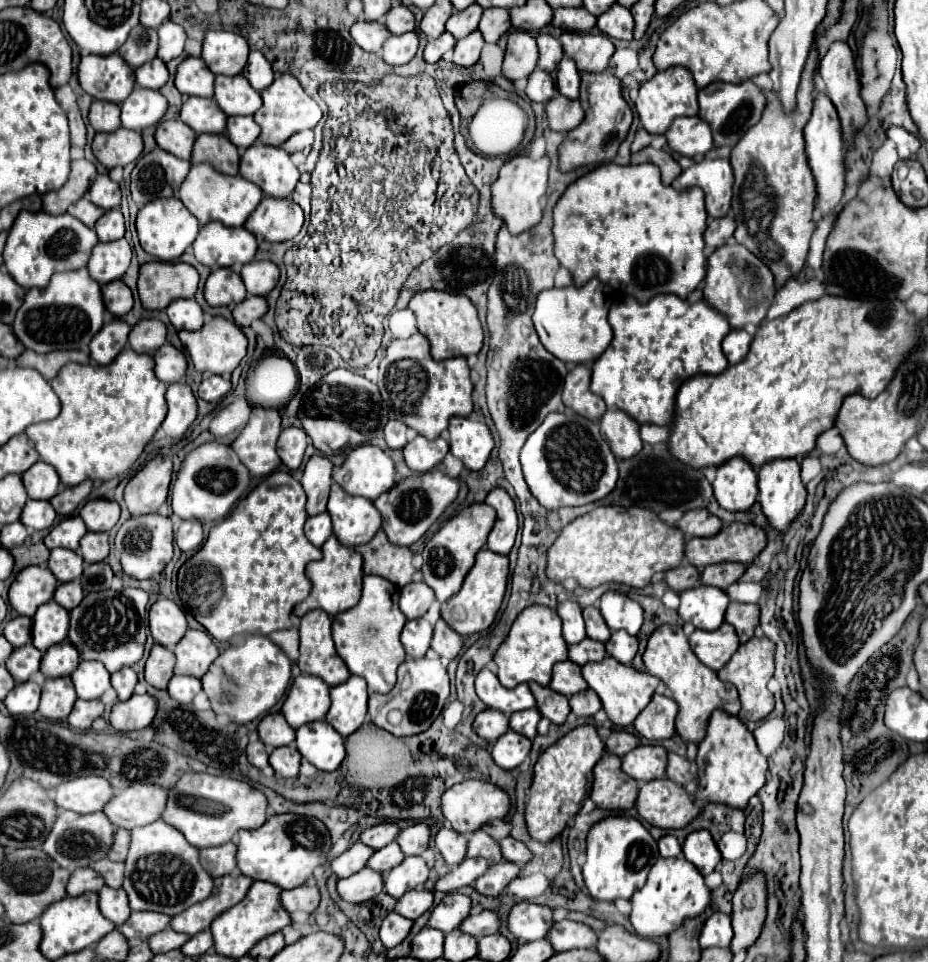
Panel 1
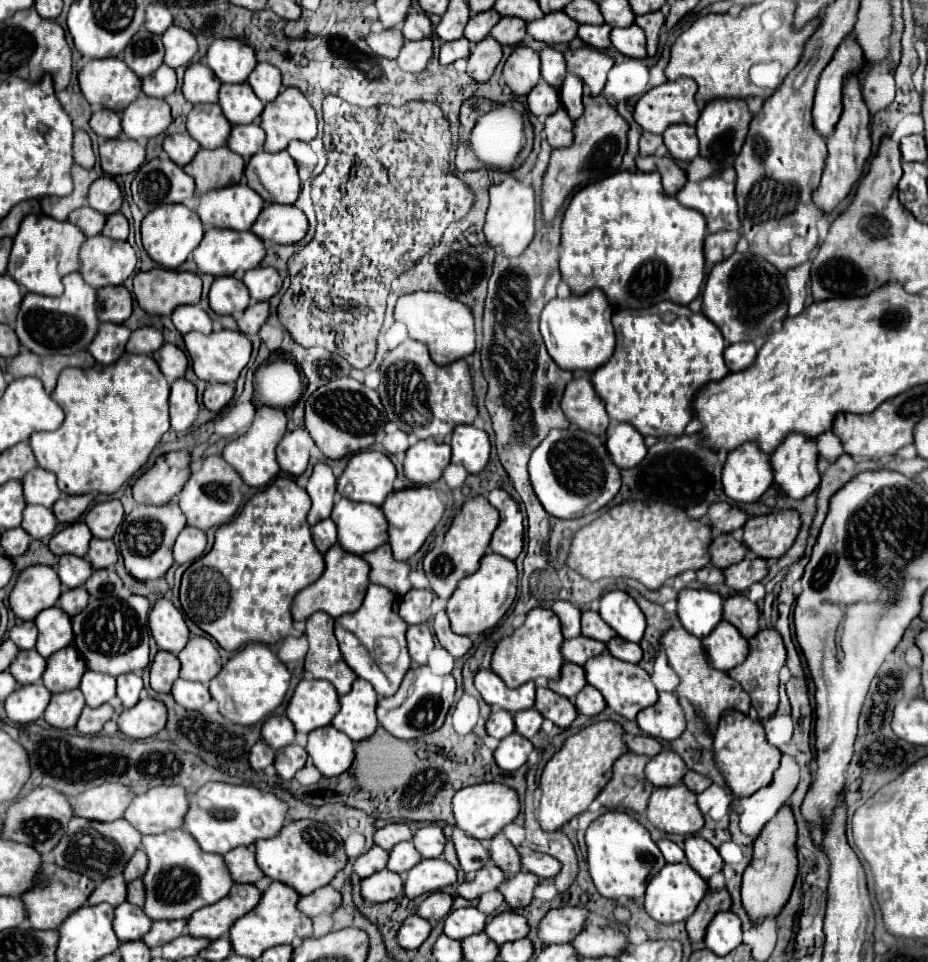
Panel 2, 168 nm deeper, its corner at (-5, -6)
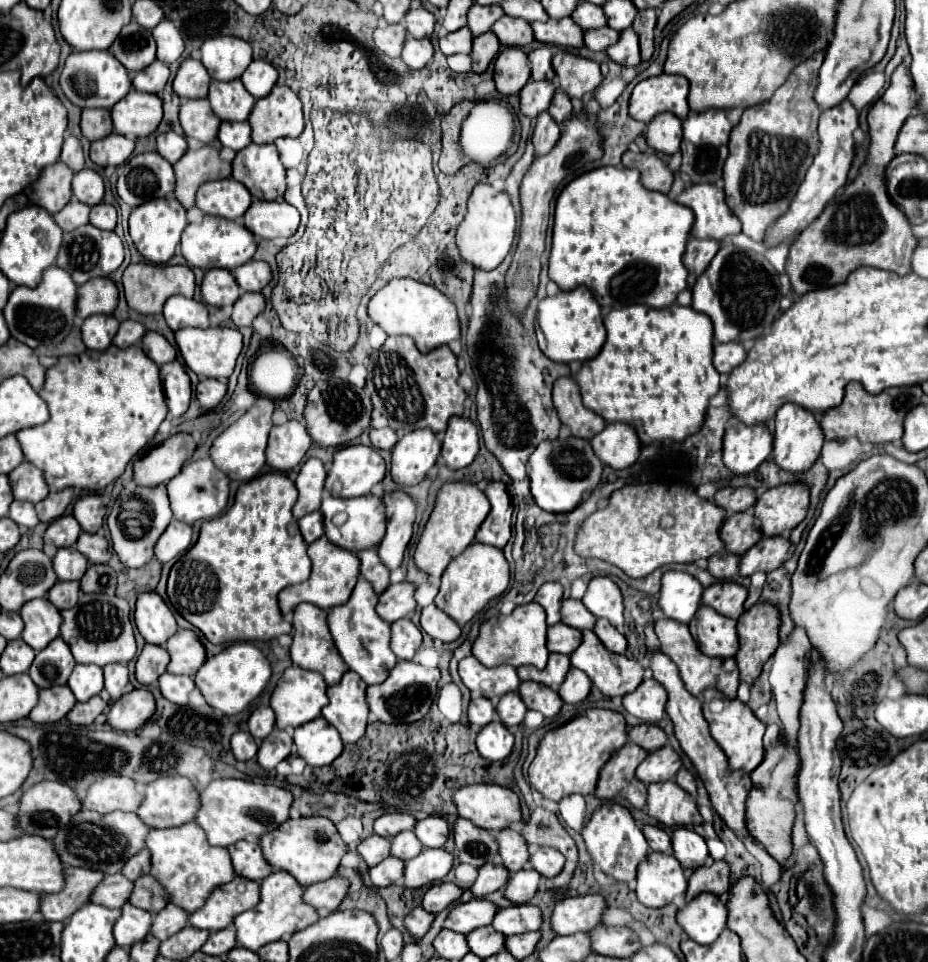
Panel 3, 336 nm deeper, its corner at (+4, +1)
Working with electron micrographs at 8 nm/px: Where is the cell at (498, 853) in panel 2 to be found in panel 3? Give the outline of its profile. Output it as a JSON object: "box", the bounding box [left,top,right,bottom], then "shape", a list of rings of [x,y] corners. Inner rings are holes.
{"box":[493,828,529,872],"shape":[[[503,828],[503,830],[495,832],[493,838],[495,838],[497,846],[499,846],[499,856],[503,860],[503,866],[509,872],[521,870],[523,864],[529,860],[525,840],[517,832],[513,832],[511,828]]]}

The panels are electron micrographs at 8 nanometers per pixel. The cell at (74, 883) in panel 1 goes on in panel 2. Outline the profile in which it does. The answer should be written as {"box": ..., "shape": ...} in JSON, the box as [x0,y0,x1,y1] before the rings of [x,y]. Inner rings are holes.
{"box":[88,875,126,905],"shape":[[[122,875],[110,877],[102,881],[94,893],[88,899],[88,905],[98,905],[98,903],[110,903],[110,905],[120,905],[126,901],[126,879]]]}

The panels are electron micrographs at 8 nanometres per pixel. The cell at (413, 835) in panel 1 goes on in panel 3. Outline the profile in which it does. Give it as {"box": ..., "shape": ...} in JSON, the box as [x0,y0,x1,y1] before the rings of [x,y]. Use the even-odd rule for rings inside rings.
{"box":[413,816,449,848],"shape":[[[427,816],[415,824],[413,832],[425,848],[443,848],[449,836],[449,824],[443,816]]]}

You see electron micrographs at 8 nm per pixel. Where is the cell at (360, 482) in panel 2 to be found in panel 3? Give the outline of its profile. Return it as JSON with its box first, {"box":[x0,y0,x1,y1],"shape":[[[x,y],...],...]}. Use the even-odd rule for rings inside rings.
{"box":[325,446,385,498],"shape":[[[343,446],[335,452],[325,488],[339,498],[365,496],[385,476],[385,460],[371,446]]]}

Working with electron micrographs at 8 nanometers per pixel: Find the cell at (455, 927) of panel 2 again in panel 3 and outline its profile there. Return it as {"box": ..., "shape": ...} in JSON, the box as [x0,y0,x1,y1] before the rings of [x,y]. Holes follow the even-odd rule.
{"box":[443,898,497,934],"shape":[[[473,898],[467,904],[457,904],[449,912],[447,920],[443,922],[443,928],[467,934],[467,932],[471,932],[475,928],[491,924],[495,912],[497,912],[497,906],[493,902],[483,900],[483,898]]]}

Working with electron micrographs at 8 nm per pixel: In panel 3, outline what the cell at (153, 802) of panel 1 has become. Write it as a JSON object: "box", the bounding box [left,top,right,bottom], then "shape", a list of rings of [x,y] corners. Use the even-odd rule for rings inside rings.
{"box":[135,776,199,828],"shape":[[[183,776],[159,778],[145,786],[145,796],[135,814],[151,828],[173,828],[195,818],[199,794]]]}

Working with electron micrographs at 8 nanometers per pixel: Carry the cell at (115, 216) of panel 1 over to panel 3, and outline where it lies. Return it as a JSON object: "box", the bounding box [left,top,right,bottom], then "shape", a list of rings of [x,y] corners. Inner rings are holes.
{"box":[91,204,117,230],"shape":[[[97,204],[91,208],[91,224],[101,230],[115,230],[117,224],[117,212],[111,204]]]}

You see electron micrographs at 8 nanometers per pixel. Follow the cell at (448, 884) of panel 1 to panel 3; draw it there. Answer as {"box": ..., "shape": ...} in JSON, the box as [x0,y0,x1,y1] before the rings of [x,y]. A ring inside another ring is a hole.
{"box":[471,862,509,898],"shape":[[[487,862],[485,866],[479,868],[479,876],[473,882],[471,892],[477,898],[487,896],[487,894],[491,894],[495,890],[501,890],[505,886],[507,878],[509,878],[509,872],[505,870],[505,866],[501,866],[501,864],[489,864]]]}

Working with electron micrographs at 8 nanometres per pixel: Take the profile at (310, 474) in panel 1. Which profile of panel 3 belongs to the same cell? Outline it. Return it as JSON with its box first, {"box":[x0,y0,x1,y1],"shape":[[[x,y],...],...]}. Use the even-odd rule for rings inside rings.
{"box":[293,458,325,520],"shape":[[[309,458],[301,466],[295,484],[297,484],[297,490],[299,490],[299,500],[293,506],[293,516],[299,520],[309,512],[319,510],[319,506],[321,506],[323,484],[325,484],[323,462],[317,460],[317,458]]]}

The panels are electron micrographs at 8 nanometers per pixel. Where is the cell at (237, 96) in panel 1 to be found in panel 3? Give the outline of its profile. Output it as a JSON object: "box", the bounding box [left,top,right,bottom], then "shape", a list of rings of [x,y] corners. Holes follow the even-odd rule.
{"box":[207,80,255,122],"shape":[[[211,80],[207,100],[217,118],[229,122],[245,122],[255,104],[255,98],[245,90],[241,80],[231,80],[231,82]]]}

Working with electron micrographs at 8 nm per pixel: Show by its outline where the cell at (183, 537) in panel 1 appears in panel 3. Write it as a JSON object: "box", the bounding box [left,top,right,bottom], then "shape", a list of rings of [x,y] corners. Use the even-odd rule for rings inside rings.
{"box":[155,520,193,564],"shape":[[[173,520],[167,530],[161,534],[157,546],[155,546],[155,556],[157,560],[161,560],[163,564],[173,560],[175,556],[185,554],[191,548],[191,538],[193,538],[193,530],[189,524]]]}

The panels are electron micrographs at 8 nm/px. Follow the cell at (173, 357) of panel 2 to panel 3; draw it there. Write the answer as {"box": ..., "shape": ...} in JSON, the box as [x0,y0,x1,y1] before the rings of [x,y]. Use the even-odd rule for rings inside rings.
{"box":[143,332,177,366],"shape":[[[147,332],[143,336],[143,350],[153,362],[157,362],[157,366],[173,362],[177,356],[177,350],[165,340],[165,336],[157,332]]]}

